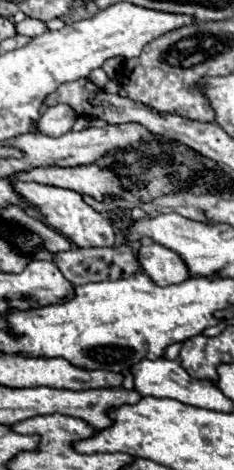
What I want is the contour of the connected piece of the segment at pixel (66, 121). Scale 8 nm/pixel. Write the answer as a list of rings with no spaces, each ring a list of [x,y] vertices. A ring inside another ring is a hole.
[[[60,103],[60,105],[46,109],[46,113],[38,119],[38,129],[44,135],[60,137],[60,135],[64,135],[66,131],[72,129],[76,119],[78,119],[78,115],[74,115],[74,109]]]

